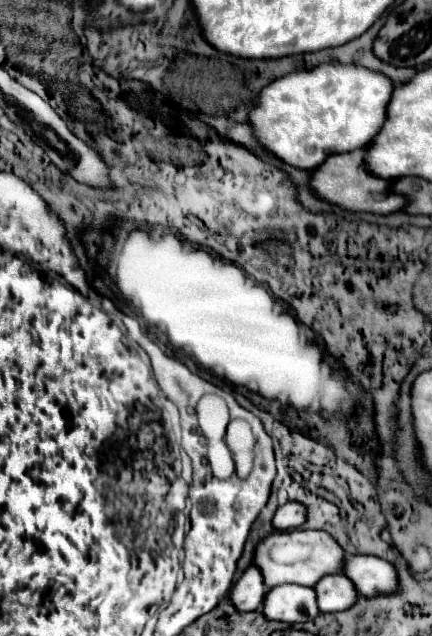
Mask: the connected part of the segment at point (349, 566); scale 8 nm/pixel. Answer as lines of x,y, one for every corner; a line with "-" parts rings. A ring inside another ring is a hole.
348,555
344,557
344,575
356,585
356,593
362,597
376,597
394,593
398,589
398,575
394,565
372,555

